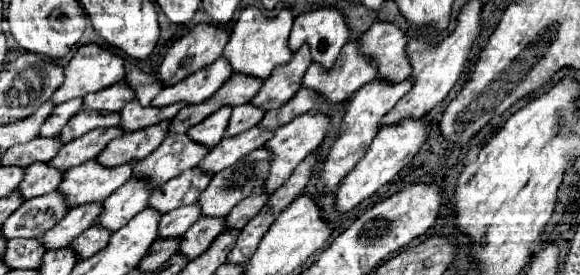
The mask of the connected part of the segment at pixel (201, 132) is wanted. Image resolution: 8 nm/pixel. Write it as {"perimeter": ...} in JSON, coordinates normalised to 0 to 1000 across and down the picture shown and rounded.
{"perimeter":[[[395,385],[381,393],[371,415],[357,422],[347,451],[326,465],[322,495],[333,516],[340,516],[340,524],[347,524],[353,538],[367,538],[367,531],[374,531],[381,516],[381,502],[388,487],[388,465],[395,451],[395,422],[398,422],[398,393]]]}

